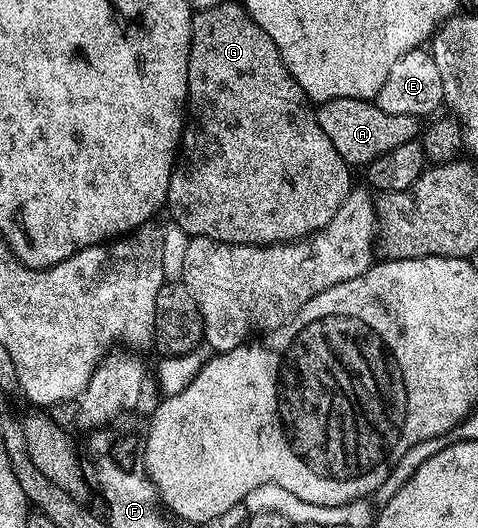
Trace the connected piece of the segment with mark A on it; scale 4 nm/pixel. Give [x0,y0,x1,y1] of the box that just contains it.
[315,99,422,165]

